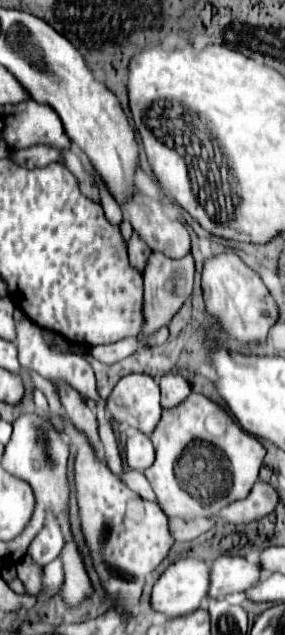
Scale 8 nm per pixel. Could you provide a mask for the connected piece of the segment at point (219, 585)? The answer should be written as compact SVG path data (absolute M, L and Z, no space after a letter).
M222 555L210 565L210 589L208 597L246 591L260 579L260 565L250 563L244 557Z

